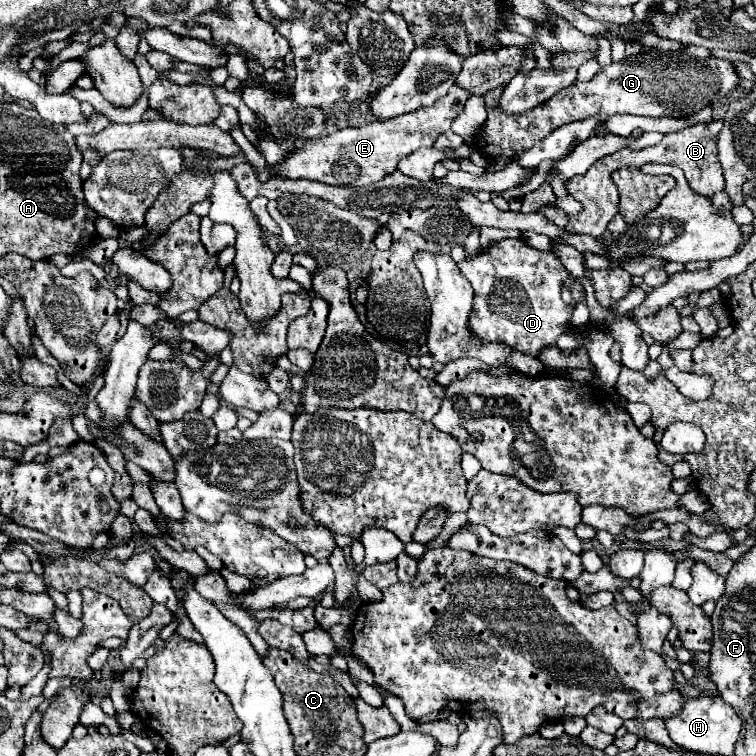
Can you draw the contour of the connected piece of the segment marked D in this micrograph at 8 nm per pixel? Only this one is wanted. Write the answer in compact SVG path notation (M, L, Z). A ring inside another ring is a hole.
M506 238L482 248L474 260L460 262L458 270L474 288L470 326L482 340L500 340L514 350L538 356L544 346L554 344L560 334L570 330L574 306L560 298L568 270L554 254L540 252L522 238Z

